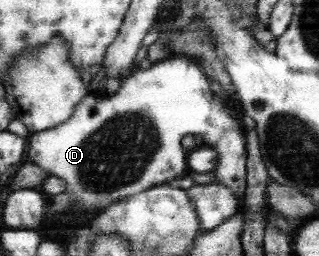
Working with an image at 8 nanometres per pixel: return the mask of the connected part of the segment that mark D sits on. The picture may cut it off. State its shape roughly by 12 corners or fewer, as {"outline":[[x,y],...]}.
{"outline":[[196,58],[89,92],[27,158],[85,216],[218,153],[241,202],[248,133]]}

